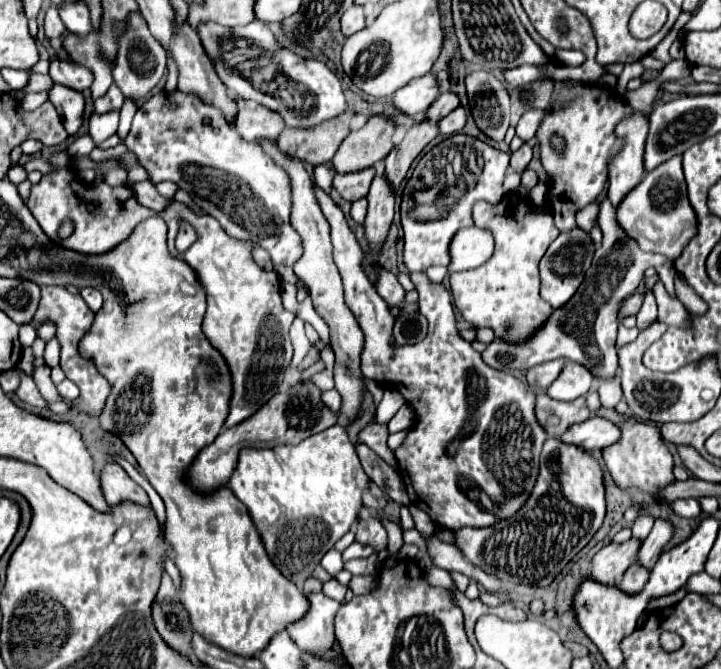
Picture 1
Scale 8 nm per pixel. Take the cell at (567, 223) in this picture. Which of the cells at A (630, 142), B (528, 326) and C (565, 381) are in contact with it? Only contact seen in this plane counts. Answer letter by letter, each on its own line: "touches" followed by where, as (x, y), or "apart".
A: touches (621, 145)
B: touches (554, 222)
C: apart

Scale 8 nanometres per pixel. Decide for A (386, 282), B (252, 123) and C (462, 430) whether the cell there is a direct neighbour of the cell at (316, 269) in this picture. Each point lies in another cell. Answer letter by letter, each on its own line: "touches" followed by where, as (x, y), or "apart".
A: apart
B: touches (267, 140)
C: touches (341, 280)

